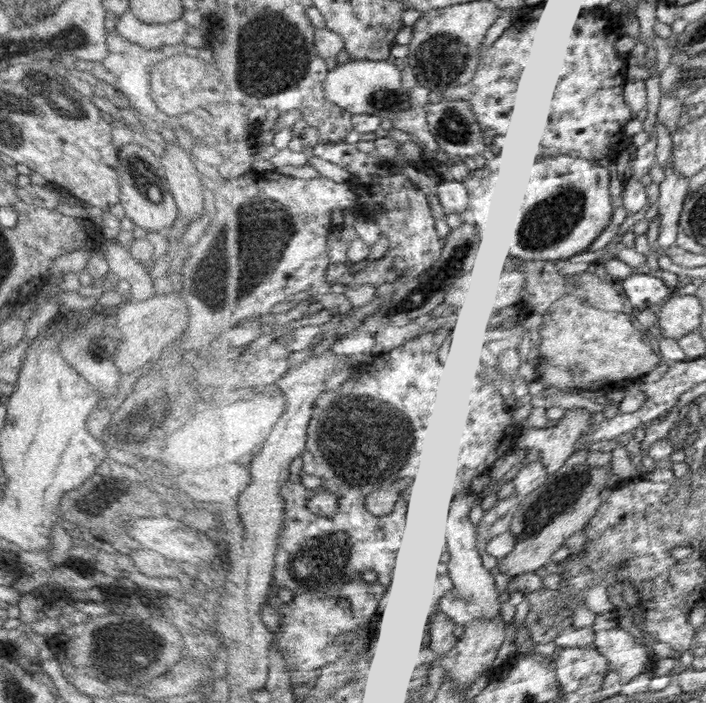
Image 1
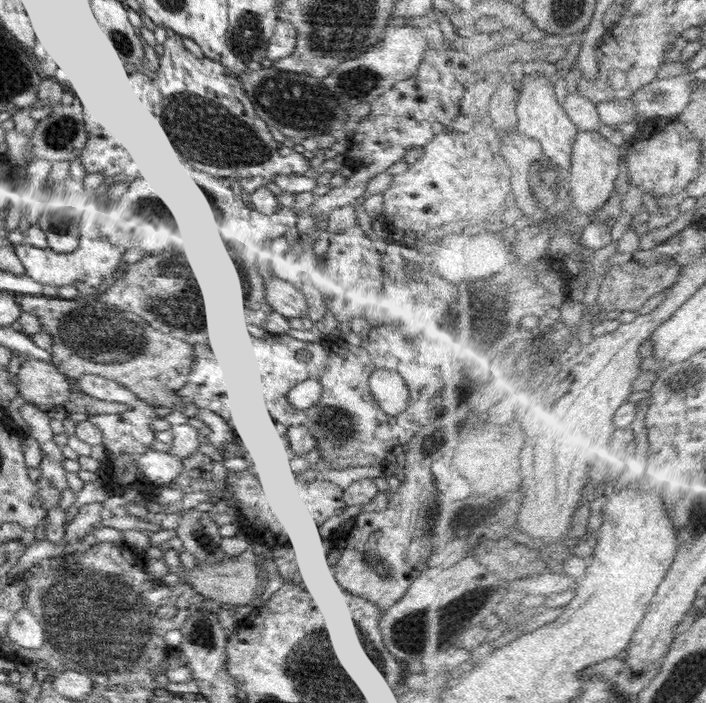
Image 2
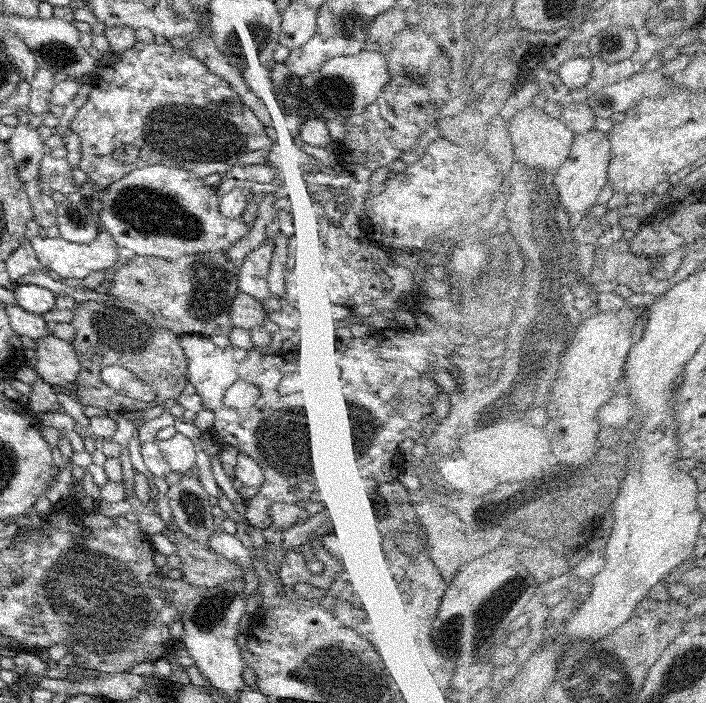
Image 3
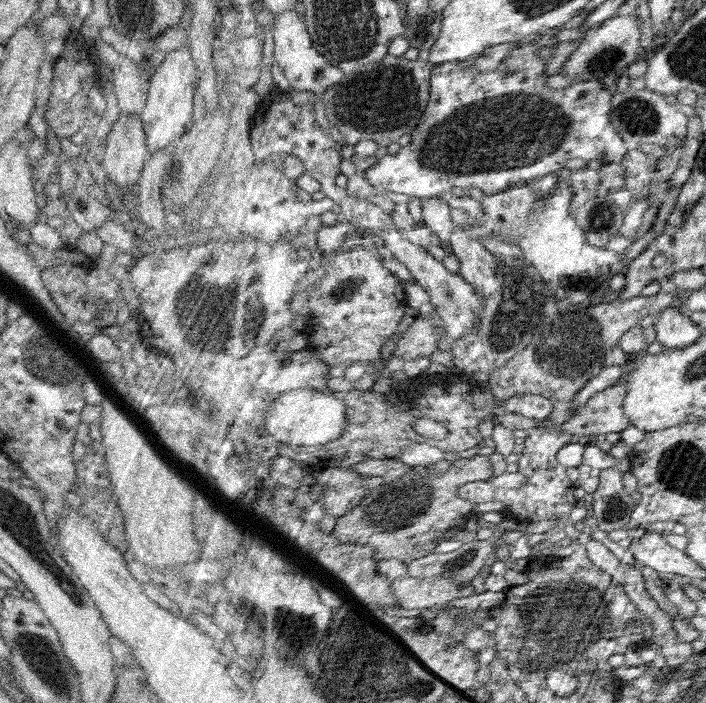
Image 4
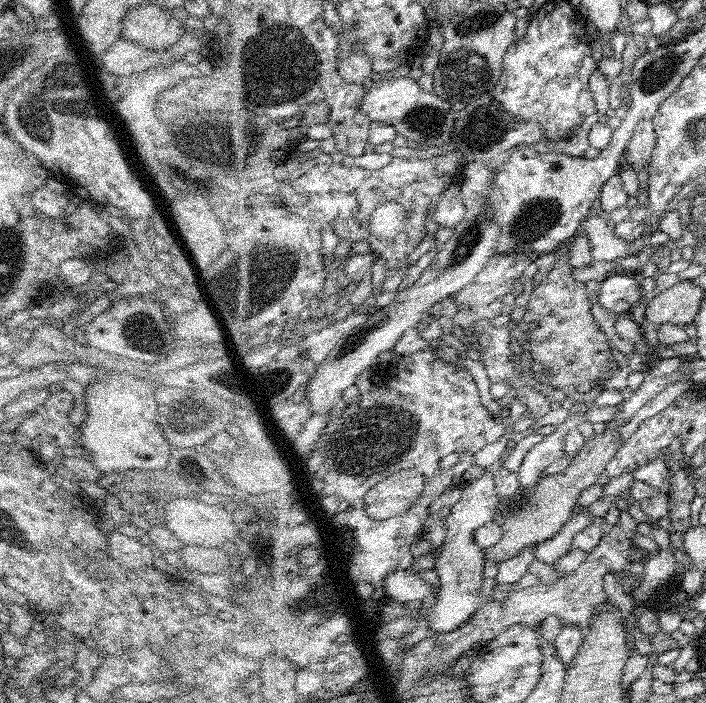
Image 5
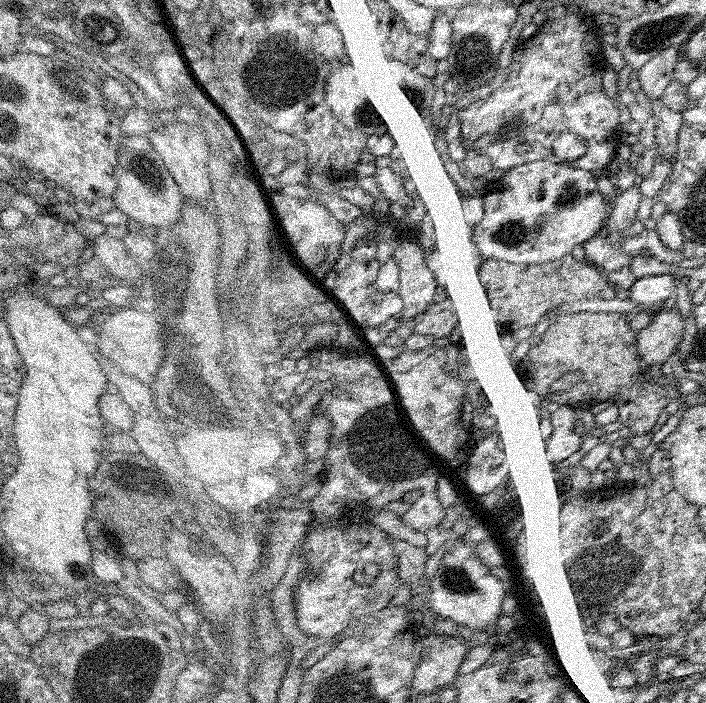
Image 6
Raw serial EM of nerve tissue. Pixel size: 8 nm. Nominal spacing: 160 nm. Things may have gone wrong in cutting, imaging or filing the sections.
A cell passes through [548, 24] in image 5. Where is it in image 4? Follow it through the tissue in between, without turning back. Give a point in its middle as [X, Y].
[491, 131]

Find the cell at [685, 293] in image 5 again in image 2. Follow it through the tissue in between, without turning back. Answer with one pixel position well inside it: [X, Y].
[43, 387]

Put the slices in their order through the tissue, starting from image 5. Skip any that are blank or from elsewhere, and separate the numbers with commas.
5, 1, 6, 3, 2, 4

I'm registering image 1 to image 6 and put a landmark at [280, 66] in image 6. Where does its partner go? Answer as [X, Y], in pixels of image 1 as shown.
[271, 56]

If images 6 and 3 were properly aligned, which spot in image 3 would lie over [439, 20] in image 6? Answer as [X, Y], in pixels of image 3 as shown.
[281, 17]

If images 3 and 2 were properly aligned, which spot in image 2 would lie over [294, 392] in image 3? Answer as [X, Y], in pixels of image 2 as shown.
[331, 375]

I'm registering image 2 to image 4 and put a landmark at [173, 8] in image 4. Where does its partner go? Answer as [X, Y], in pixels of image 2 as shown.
[540, 3]

